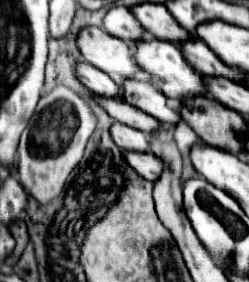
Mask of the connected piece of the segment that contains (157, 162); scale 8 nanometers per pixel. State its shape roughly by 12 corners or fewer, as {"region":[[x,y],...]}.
{"region":[[124,152],[142,178],[158,180],[164,162],[150,152]]}

